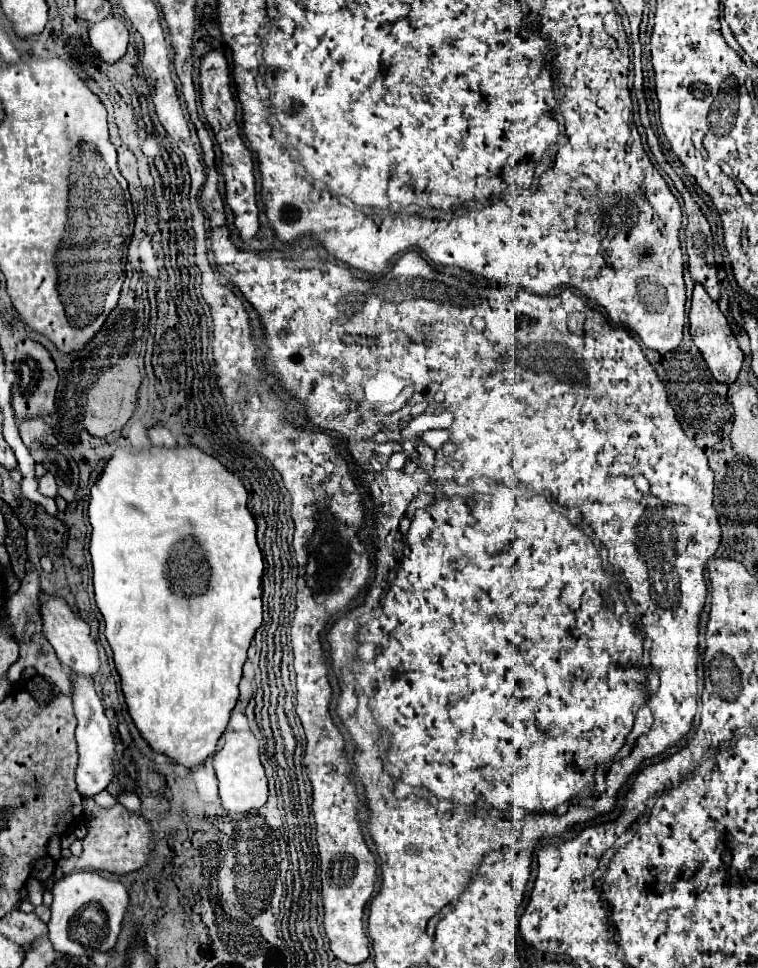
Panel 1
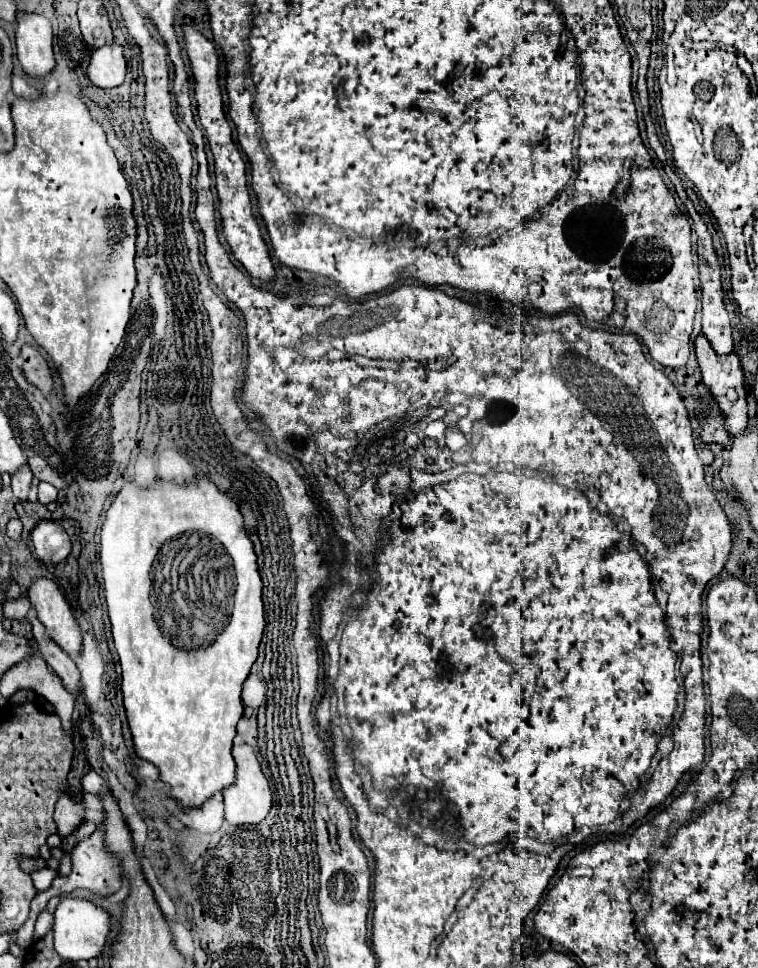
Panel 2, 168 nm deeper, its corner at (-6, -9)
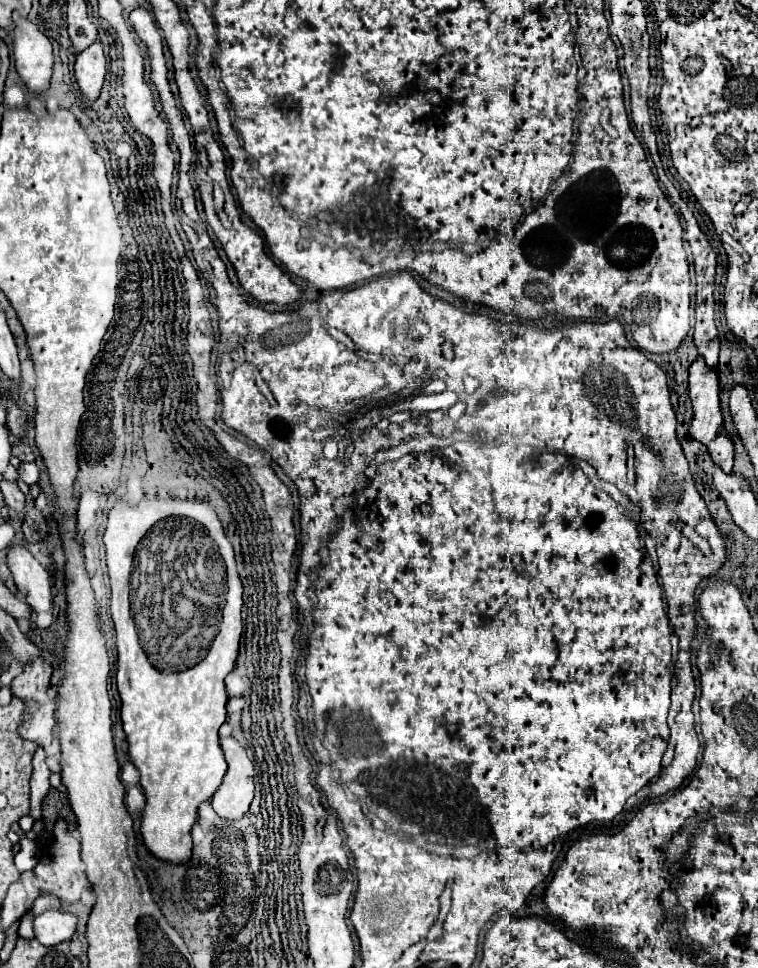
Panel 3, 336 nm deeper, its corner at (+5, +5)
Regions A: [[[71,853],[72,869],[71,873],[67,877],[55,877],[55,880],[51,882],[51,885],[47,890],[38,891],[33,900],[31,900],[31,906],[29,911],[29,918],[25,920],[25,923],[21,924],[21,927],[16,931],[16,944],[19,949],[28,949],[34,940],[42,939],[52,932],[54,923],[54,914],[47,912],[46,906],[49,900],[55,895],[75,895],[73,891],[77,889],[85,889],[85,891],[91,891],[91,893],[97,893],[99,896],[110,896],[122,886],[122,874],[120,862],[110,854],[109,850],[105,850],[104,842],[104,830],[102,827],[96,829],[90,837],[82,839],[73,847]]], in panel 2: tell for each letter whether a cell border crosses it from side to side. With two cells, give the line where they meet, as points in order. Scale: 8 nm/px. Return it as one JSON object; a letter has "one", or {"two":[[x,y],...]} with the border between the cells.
{"A":{"two":[[44,910],[36,917],[34,922],[34,939]]}}

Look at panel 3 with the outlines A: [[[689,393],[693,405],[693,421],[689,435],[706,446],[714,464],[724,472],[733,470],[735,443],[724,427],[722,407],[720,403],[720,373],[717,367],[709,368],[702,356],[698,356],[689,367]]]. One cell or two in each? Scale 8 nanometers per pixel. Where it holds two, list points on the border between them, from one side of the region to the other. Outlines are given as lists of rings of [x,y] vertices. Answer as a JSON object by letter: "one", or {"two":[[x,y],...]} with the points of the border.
{"A":"one"}

